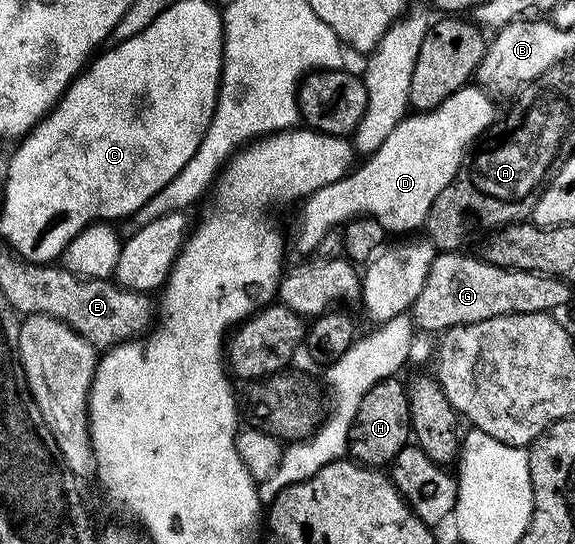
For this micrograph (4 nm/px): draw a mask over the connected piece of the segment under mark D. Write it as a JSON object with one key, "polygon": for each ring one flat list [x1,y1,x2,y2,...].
{"polygon":[[468,85,461,88,457,93,453,93,449,97,445,97,445,101,441,101,441,105,437,105,433,110,428,111,426,113,411,113,408,114,406,118,403,118,401,122,393,129,393,133,386,138,385,143,381,145,379,149,375,152,368,154,363,164,356,166,354,169,347,172,343,178,338,179,337,181,333,181,329,185,325,185,321,189,317,189,314,193,307,196,306,199,302,200,301,206,298,208,299,211,299,232,295,235,295,243,300,247,303,251,311,251,315,246,318,245,319,242,322,241,323,238,326,237,327,234,330,233,331,230,336,227,336,229,342,228,344,225,351,222,353,219,357,219,360,217,366,217,368,219,375,219,382,226,384,231,388,233,394,233,394,231,413,231,409,233,415,233,415,231,424,226,427,222,427,214,429,213,429,209,433,205,433,201,437,201,437,193,441,193,441,189,445,189,445,185,449,185,451,181,453,181,456,174,461,171,461,168,464,166,463,158,467,155,467,150,471,147,471,142,474,141,475,138,478,137,479,134,482,133,483,130,486,129,487,126,490,125,491,122,495,119,495,107,496,105,493,102,493,99,487,92,483,89,483,87,478,85]]}

